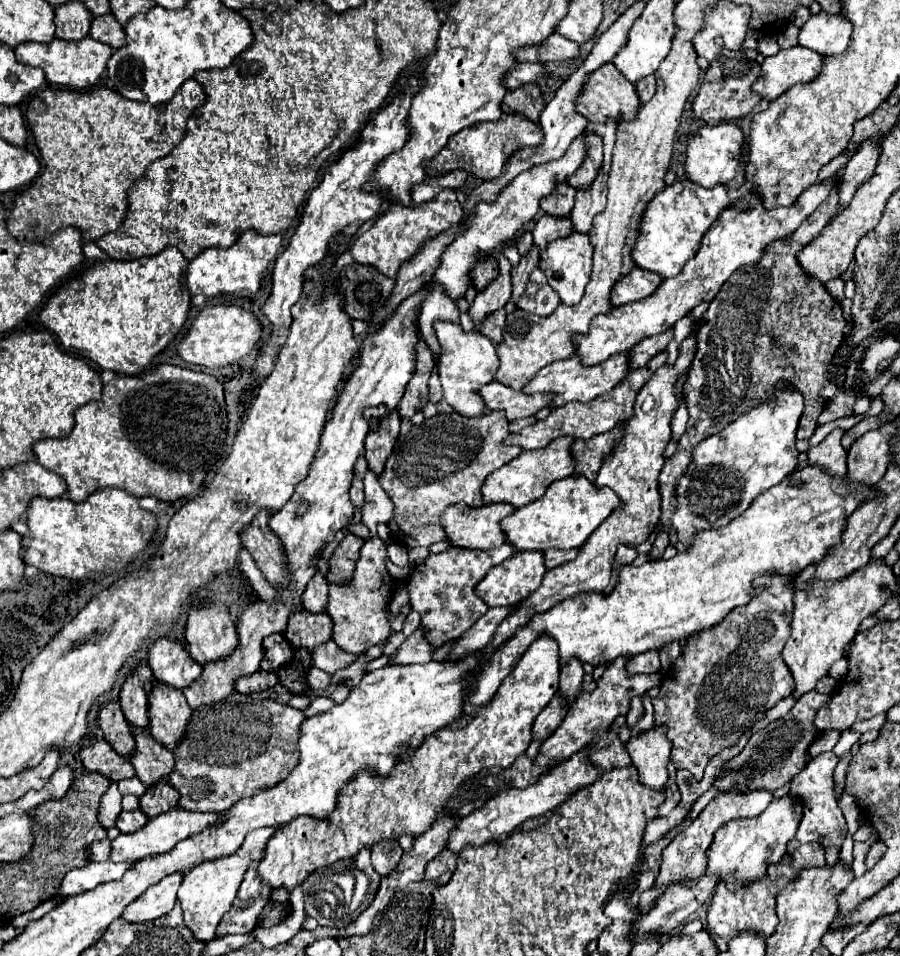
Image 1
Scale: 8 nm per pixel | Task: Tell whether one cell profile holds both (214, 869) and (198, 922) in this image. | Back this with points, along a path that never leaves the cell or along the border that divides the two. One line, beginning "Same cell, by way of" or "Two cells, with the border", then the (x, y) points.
Same cell, by way of (208, 896)

